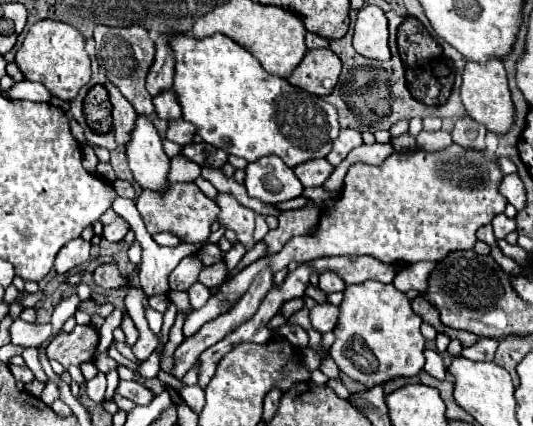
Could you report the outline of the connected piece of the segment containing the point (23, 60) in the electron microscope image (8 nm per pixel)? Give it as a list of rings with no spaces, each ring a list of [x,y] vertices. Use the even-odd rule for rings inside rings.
[[[42,21],[28,29],[24,43],[16,53],[16,65],[28,81],[44,83],[46,89],[62,101],[72,101],[78,95],[78,91],[90,81],[92,75],[90,57],[84,49],[82,33],[58,21]]]

